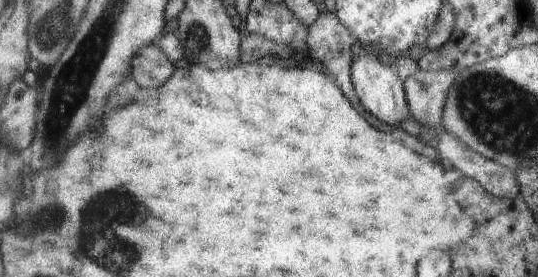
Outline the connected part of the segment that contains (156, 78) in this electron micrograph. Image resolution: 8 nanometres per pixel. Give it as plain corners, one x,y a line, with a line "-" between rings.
159,38
142,48
132,61
131,77
139,87
161,87
173,75
175,66
159,49

